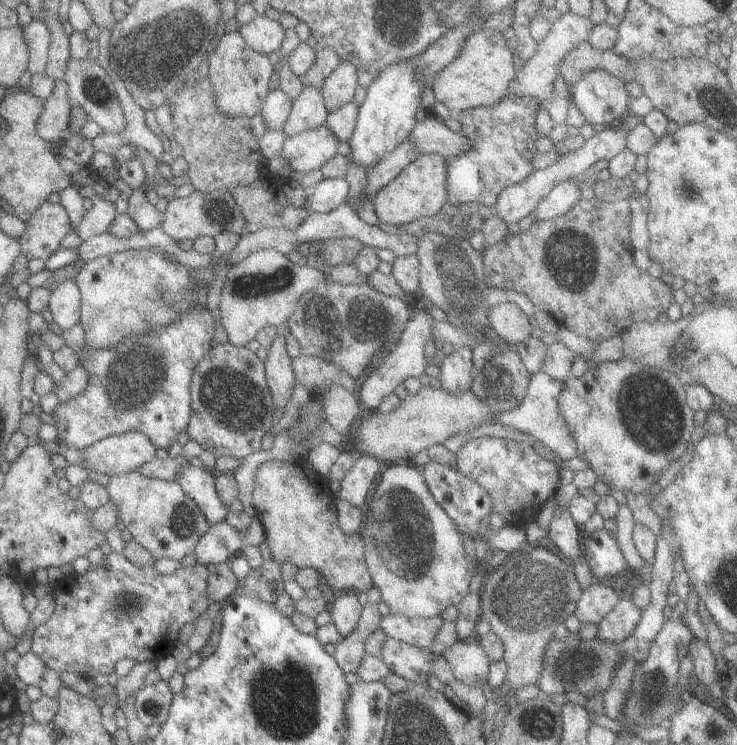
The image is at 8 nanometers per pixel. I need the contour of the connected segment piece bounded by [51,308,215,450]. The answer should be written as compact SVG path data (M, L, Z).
M207 308L189 310L167 326L153 326L149 333L125 336L109 348L87 348L77 352L78 366L85 370L87 386L81 394L59 403L51 412L53 425L57 429L55 442L64 448L84 449L102 438L137 431L145 435L156 449L168 449L177 440L179 433L187 428L191 418L189 383L193 368L213 344L214 320Z

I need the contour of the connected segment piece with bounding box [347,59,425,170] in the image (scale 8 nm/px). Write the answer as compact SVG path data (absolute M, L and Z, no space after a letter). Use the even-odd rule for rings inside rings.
M411 59L393 62L379 70L379 74L365 89L363 102L358 104L354 129L347 140L350 148L348 160L363 170L369 170L369 166L373 168L386 152L391 152L405 141L415 124L415 112L422 106L420 97L424 86L423 82L415 80Z

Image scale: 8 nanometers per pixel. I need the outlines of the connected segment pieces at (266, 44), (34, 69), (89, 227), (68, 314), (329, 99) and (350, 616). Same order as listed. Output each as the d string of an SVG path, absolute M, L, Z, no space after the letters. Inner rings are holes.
M264 14L255 16L237 29L239 36L251 50L264 55L276 52L283 42L284 30L279 22Z
M32 20L21 27L21 34L23 34L23 42L27 47L29 74L43 73L47 64L50 31L44 22Z
M96 196L92 200L91 208L83 213L79 224L72 227L72 232L75 232L82 241L103 234L115 215L114 203Z
M65 280L50 291L46 304L52 322L63 330L70 328L79 320L79 290L72 280Z
M340 61L335 70L325 78L320 88L323 106L327 113L333 112L353 99L357 86L356 80L355 66L349 62Z
M354 592L333 594L333 602L329 604L328 601L327 607L330 623L335 626L342 637L347 636L355 628L361 609L362 606Z

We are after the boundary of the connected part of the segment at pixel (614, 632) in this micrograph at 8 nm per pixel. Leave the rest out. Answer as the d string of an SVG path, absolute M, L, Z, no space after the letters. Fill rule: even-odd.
M620 598L615 606L596 624L597 640L623 642L637 626L641 611L630 600Z

